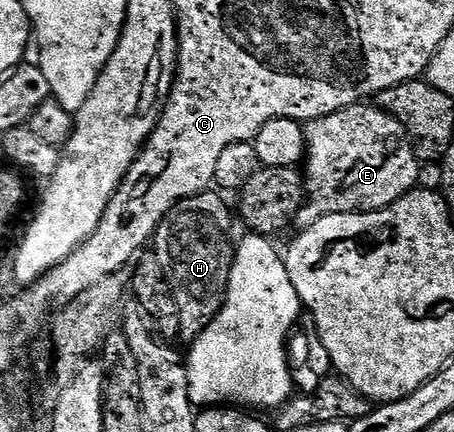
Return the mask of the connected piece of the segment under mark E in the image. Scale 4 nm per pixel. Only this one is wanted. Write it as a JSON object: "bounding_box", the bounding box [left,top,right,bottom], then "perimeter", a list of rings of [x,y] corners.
{"bounding_box":[297,103,422,226],"perimeter":[[[358,103],[305,125],[305,160],[303,184],[307,200],[297,211],[298,226],[313,225],[328,213],[370,213],[395,203],[405,193],[418,188],[422,162],[417,159],[414,138],[399,123],[397,117],[385,112],[376,104]]]}

